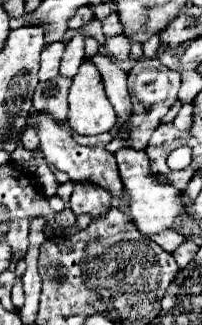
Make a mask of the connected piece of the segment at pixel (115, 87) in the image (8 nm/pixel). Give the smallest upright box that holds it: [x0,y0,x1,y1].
[94,53,130,129]

